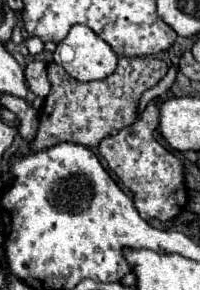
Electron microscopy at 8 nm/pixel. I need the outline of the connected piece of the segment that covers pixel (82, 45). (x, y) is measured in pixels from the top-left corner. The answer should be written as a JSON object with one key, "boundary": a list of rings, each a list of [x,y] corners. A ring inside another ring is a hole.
{"boundary":[[[74,24],[68,36],[58,44],[54,52],[54,62],[64,66],[64,70],[70,72],[70,76],[74,76],[76,80],[92,82],[110,76],[118,66],[118,56],[112,50],[112,46],[106,40],[102,40],[96,32],[92,32],[88,26]],[[60,46],[70,46],[74,50],[72,62],[62,64]]]}

